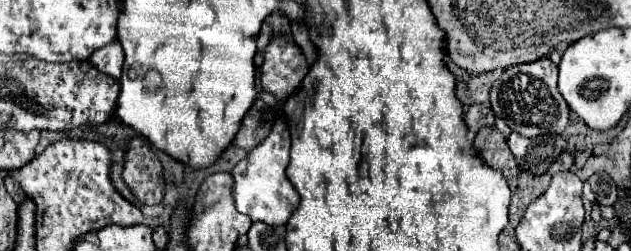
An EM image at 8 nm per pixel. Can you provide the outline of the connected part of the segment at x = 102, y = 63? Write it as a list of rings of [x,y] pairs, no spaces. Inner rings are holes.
[[[110,41],[108,45],[104,45],[102,49],[96,49],[90,55],[90,63],[98,71],[102,71],[102,73],[106,73],[106,75],[110,75],[114,79],[118,79],[120,71],[122,71],[122,63],[124,63],[122,45],[118,45],[118,41]]]

